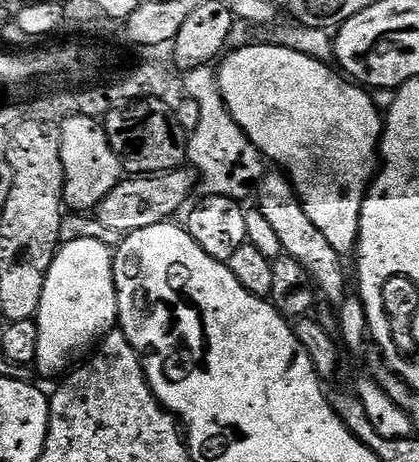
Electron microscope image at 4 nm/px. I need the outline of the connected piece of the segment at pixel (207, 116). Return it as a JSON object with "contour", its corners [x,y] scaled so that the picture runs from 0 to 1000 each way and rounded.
{"contour":[[[501,139],[463,143],[442,160],[442,206],[468,219],[477,236],[473,273],[446,297],[446,348],[475,383],[484,381],[477,407],[489,422],[585,435],[635,372],[630,338],[551,251],[523,197],[518,149]]]}

